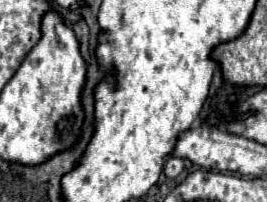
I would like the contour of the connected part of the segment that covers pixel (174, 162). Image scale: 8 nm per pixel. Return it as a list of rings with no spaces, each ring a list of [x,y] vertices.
[[[169,157],[167,161],[165,161],[165,175],[167,177],[171,177],[171,179],[175,179],[181,171],[183,171],[183,159],[179,159],[179,157]]]

